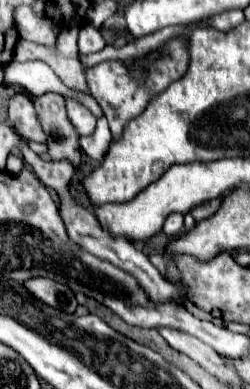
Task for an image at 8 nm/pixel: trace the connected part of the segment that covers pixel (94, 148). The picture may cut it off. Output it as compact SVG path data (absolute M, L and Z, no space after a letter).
M104 116L98 118L98 126L96 126L96 132L90 134L90 136L84 136L80 140L82 144L82 150L92 158L92 160L102 160L108 144L112 140L112 134L110 134L110 126L108 126L108 120Z

